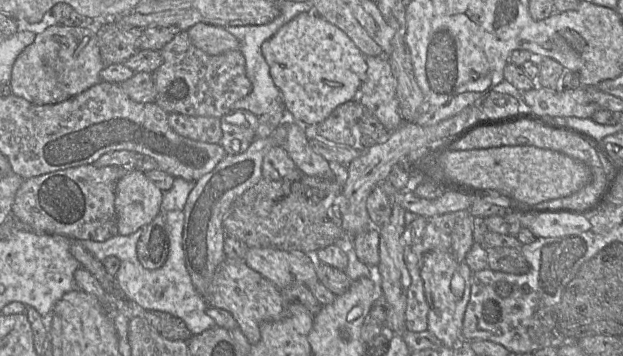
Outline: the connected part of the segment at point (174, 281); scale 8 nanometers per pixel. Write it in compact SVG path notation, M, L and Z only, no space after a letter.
M173 210L165 212L165 219L169 232L169 252L163 266L155 270L144 268L137 258L137 242L146 231L142 226L131 235L116 235L108 240L98 242L93 240L80 240L83 247L100 261L109 256L115 256L120 261L116 274L116 282L126 299L134 301L143 310L157 310L169 313L184 321L192 335L215 327L216 322L207 315L209 306L204 298L195 290L191 277L185 265L185 256L182 246L184 212Z

